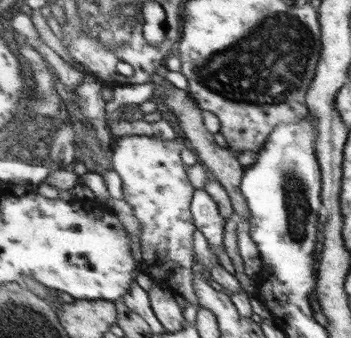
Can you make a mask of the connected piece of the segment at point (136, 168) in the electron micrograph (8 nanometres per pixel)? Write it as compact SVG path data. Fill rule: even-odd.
M125 135L120 138L121 140L116 143L112 150L114 152L113 164L114 170L118 172L118 174L122 177L123 180L123 191L125 195L125 200L129 201L131 205L133 205L133 209L135 209L135 215L139 217L139 222L143 223L143 254L145 262L142 263L142 271L149 275L153 280L165 280L165 282L176 282L176 284L159 284L159 287L165 286L165 289L170 290L173 294L181 295L187 302L193 303L193 305L199 305L199 298L195 295L194 292L194 282L196 281L196 277L193 274L192 266L194 264L194 250L193 250L193 233L195 232L195 225L192 214L190 212L190 204L193 198L193 193L195 192L194 186L189 182L189 178L187 178L187 166L183 161L181 161L180 155L183 149L183 145L179 143L177 140L161 140L156 138L155 136L147 136L147 135Z

